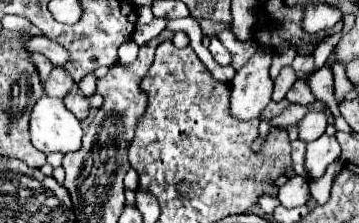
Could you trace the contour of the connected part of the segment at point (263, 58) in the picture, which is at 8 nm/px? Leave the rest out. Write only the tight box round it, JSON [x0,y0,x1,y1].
[232,46,272,120]

